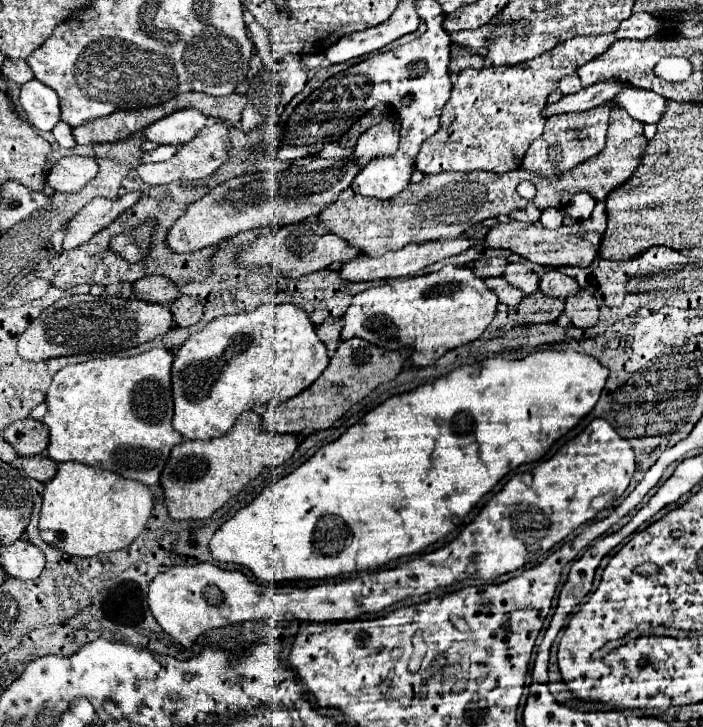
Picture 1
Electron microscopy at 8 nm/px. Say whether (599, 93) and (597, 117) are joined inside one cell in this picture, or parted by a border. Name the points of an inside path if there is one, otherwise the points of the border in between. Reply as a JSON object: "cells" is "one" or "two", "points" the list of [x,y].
{"cells":"two","points":[[546,119],[551,118],[552,116],[557,116],[565,113],[585,112],[586,110],[596,108],[596,106],[601,106]]}

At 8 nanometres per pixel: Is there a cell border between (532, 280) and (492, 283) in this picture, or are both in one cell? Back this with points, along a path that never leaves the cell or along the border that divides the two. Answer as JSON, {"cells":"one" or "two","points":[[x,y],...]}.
{"cells":"two","points":[[503,276],[512,286],[514,286],[514,288],[518,288],[518,290],[521,290],[525,295]]}

